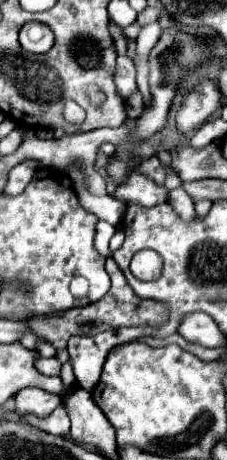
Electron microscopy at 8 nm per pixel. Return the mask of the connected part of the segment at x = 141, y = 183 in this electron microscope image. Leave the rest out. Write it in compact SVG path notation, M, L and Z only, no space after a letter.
M131 171L127 181L115 189L113 197L123 203L139 203L143 207L155 207L167 199L167 193L169 191L163 185L151 183L151 179L139 175L137 171Z

